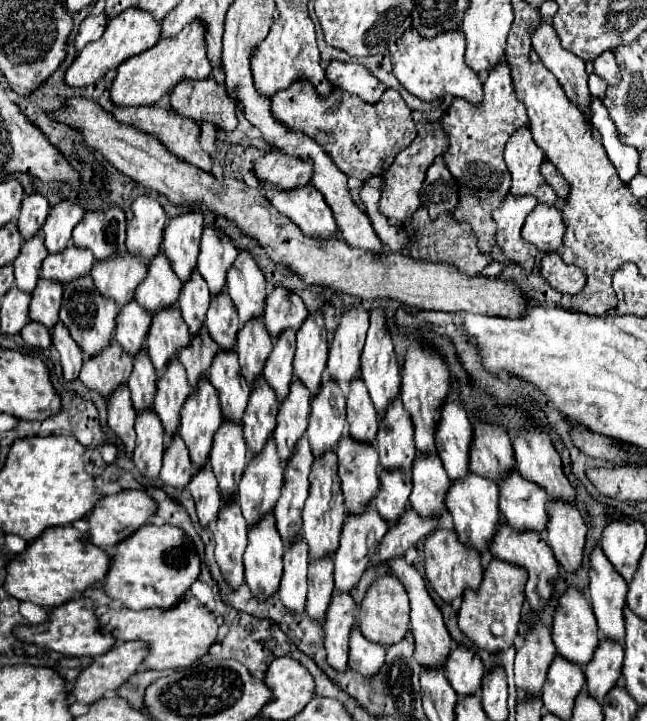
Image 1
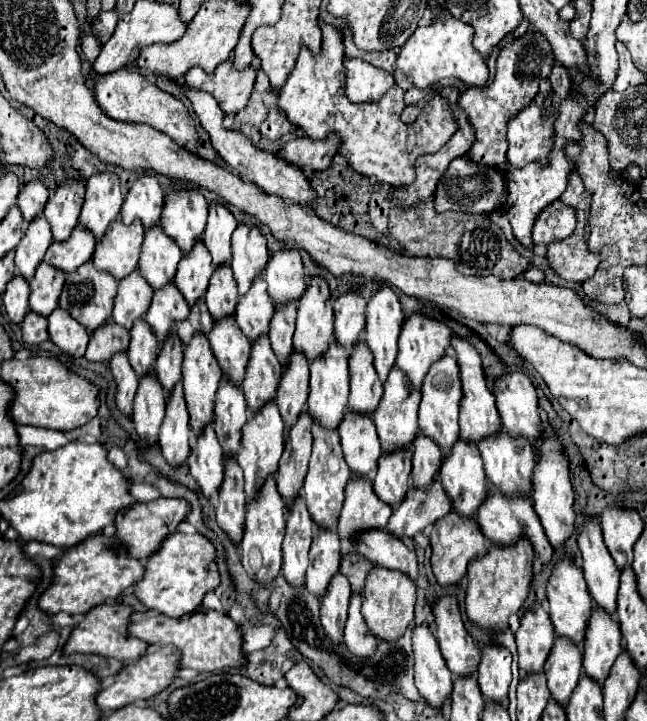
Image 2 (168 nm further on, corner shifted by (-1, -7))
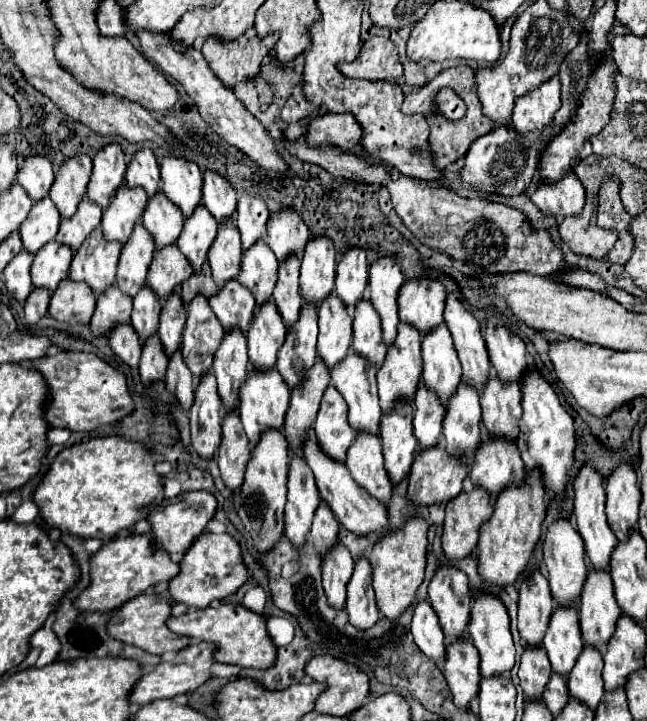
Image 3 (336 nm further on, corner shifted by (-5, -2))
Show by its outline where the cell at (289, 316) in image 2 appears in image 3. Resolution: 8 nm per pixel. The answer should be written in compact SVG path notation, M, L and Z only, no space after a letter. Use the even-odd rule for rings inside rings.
M288 255L286 259L278 261L278 281L272 299L278 305L278 311L286 325L298 319L298 307L302 307L302 297L298 291L300 289L298 275L300 275L300 259L296 255Z

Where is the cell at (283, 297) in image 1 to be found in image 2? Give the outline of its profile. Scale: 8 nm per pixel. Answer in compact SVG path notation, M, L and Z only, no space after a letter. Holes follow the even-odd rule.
M296 250L276 252L268 262L264 280L274 308L280 308L290 300L298 300L306 288L300 254Z

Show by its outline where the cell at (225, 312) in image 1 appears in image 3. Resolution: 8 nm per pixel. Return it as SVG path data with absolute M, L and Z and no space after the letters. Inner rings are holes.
M226 217L218 223L218 235L208 251L208 263L212 267L212 277L218 287L224 281L238 277L242 257L242 241L240 231L236 227L234 217Z

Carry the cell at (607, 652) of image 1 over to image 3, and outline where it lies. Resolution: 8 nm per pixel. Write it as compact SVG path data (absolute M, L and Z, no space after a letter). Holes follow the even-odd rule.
M590 567L580 593L582 639L594 647L606 647L618 617L620 607L616 603L610 573Z

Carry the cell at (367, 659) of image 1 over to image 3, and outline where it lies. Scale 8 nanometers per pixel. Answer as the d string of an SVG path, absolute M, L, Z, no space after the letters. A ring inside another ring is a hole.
M360 557L354 565L354 573L348 583L346 611L350 615L350 623L358 629L368 629L380 619L372 589L372 567L366 557Z

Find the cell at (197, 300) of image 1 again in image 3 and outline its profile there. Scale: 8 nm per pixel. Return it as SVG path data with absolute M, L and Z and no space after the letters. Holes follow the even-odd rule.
M198 205L194 213L188 219L184 219L184 227L180 237L176 239L176 245L190 259L194 269L202 269L210 243L214 243L216 229L218 221L210 215L210 211L206 211L204 205Z

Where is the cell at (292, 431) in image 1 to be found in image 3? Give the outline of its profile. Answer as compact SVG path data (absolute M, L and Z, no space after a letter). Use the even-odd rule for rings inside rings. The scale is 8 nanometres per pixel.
M304 303L300 317L288 327L286 339L278 351L276 369L286 379L290 387L298 385L306 371L316 359L316 335L318 335L318 315L314 303Z

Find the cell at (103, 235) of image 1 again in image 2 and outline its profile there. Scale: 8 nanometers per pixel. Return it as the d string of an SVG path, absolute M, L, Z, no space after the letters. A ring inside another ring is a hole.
M94 174L86 182L86 200L80 214L80 228L94 234L96 242L104 238L110 224L120 216L122 190L114 174Z

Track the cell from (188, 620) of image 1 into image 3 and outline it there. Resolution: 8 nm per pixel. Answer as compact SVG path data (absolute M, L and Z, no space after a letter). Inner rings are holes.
M222 603L220 607L206 607L206 609L190 609L182 617L170 617L168 627L178 633L178 635L188 635L194 639L204 639L204 641L214 641L218 651L216 651L216 661L218 663L230 663L238 667L252 667L252 669L270 669L276 663L276 645L270 639L270 633L266 629L266 617L260 613L254 613L246 609L244 605L232 605L232 603Z

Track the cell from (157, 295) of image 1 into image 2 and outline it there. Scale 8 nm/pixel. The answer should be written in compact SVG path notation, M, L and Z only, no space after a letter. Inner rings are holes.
M154 228L144 234L142 260L138 270L154 290L174 282L180 260L182 252L178 252L178 246L162 232L162 228Z

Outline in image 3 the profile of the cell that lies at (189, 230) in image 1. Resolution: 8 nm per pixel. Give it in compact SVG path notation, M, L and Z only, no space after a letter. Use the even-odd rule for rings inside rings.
M180 157L160 159L162 191L172 199L188 217L202 199L202 173L194 161Z

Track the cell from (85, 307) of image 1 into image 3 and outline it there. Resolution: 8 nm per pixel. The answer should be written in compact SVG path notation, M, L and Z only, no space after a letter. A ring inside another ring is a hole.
M96 227L96 231L92 231L90 237L84 239L82 247L78 247L78 251L74 253L70 265L70 277L74 281L88 283L92 291L100 295L116 279L120 249L122 243L106 241L102 237L102 229Z

